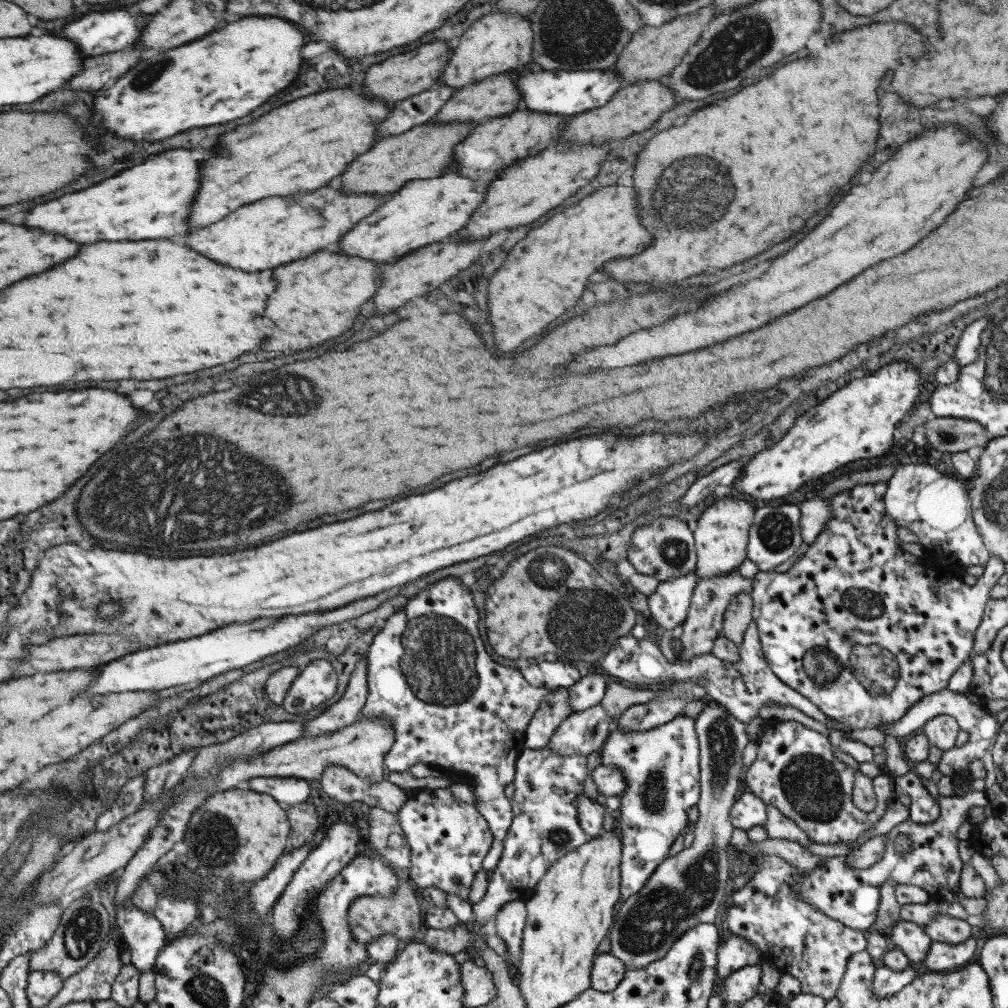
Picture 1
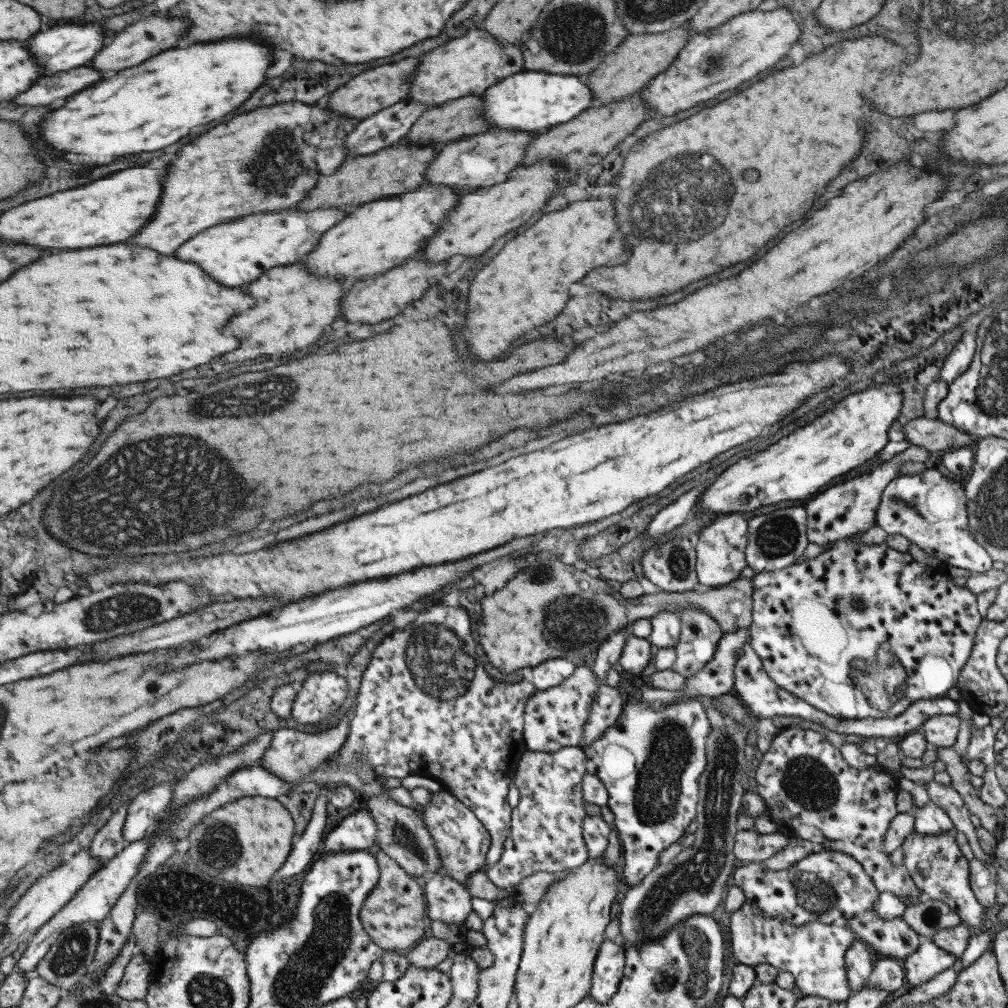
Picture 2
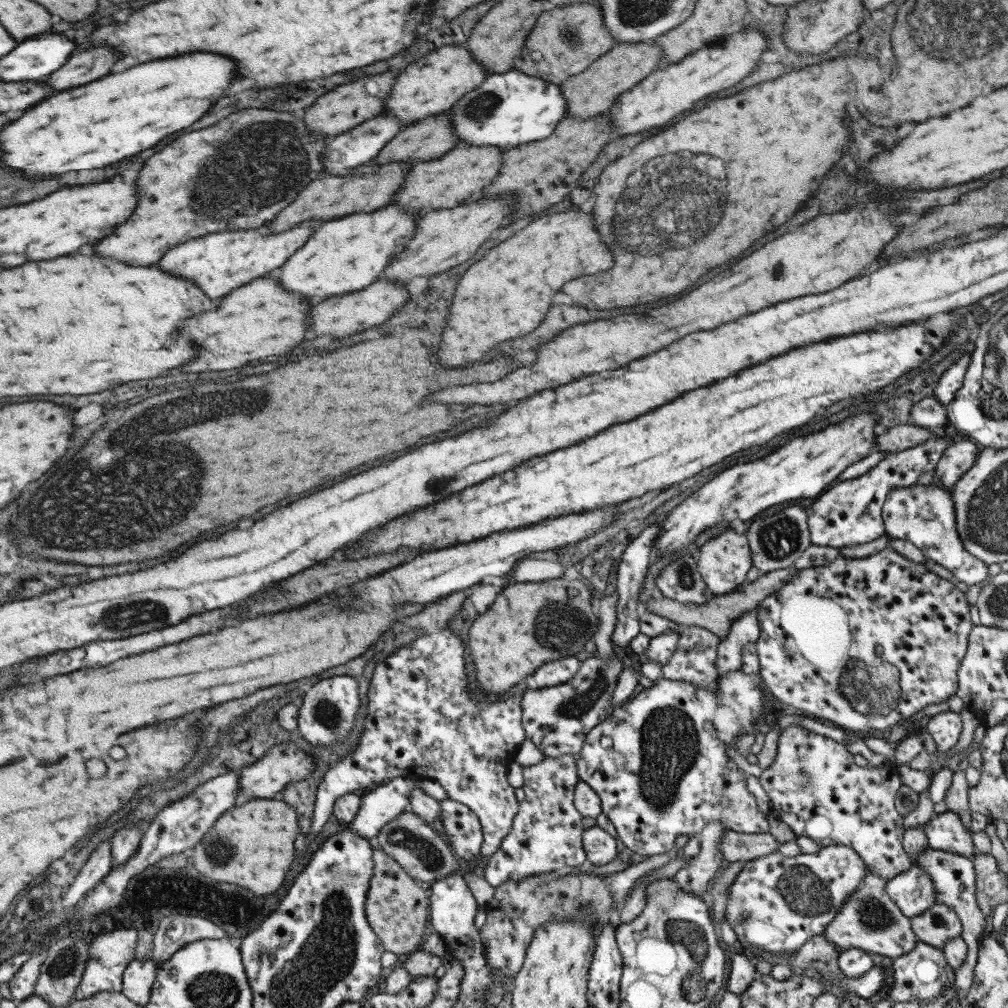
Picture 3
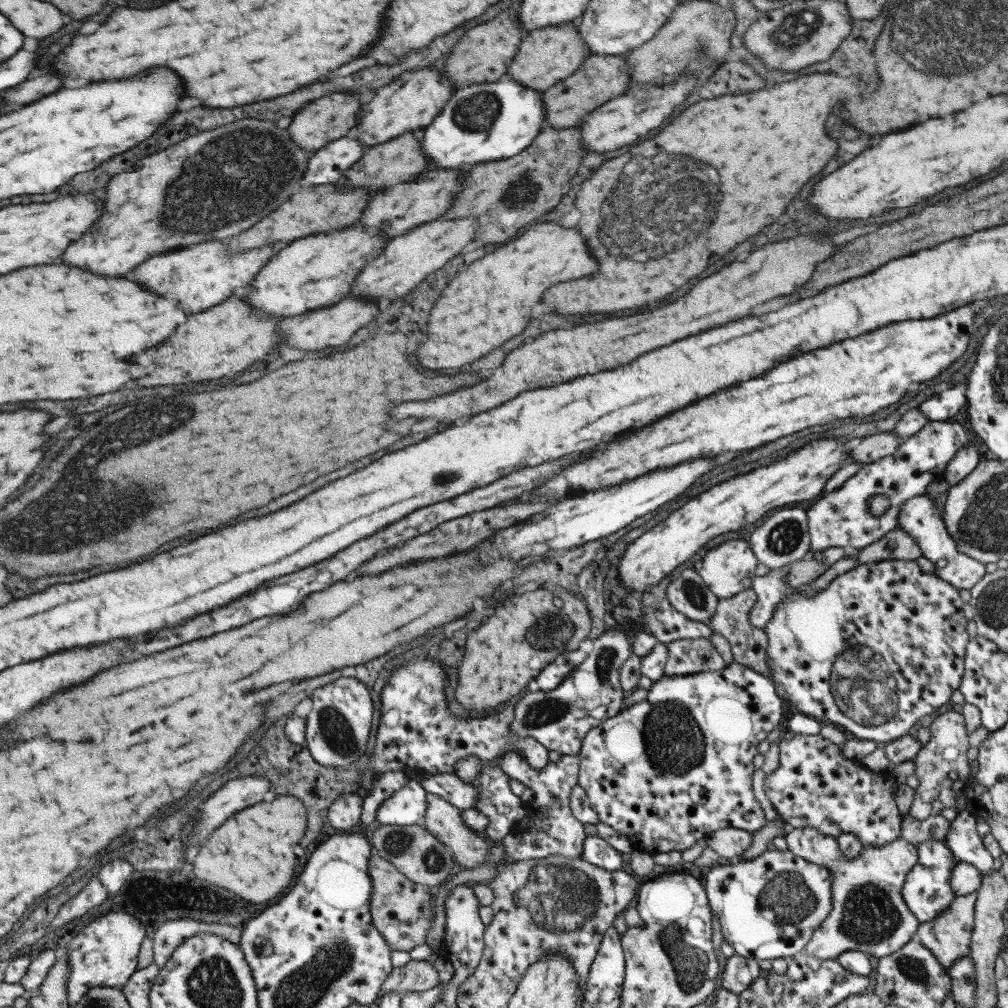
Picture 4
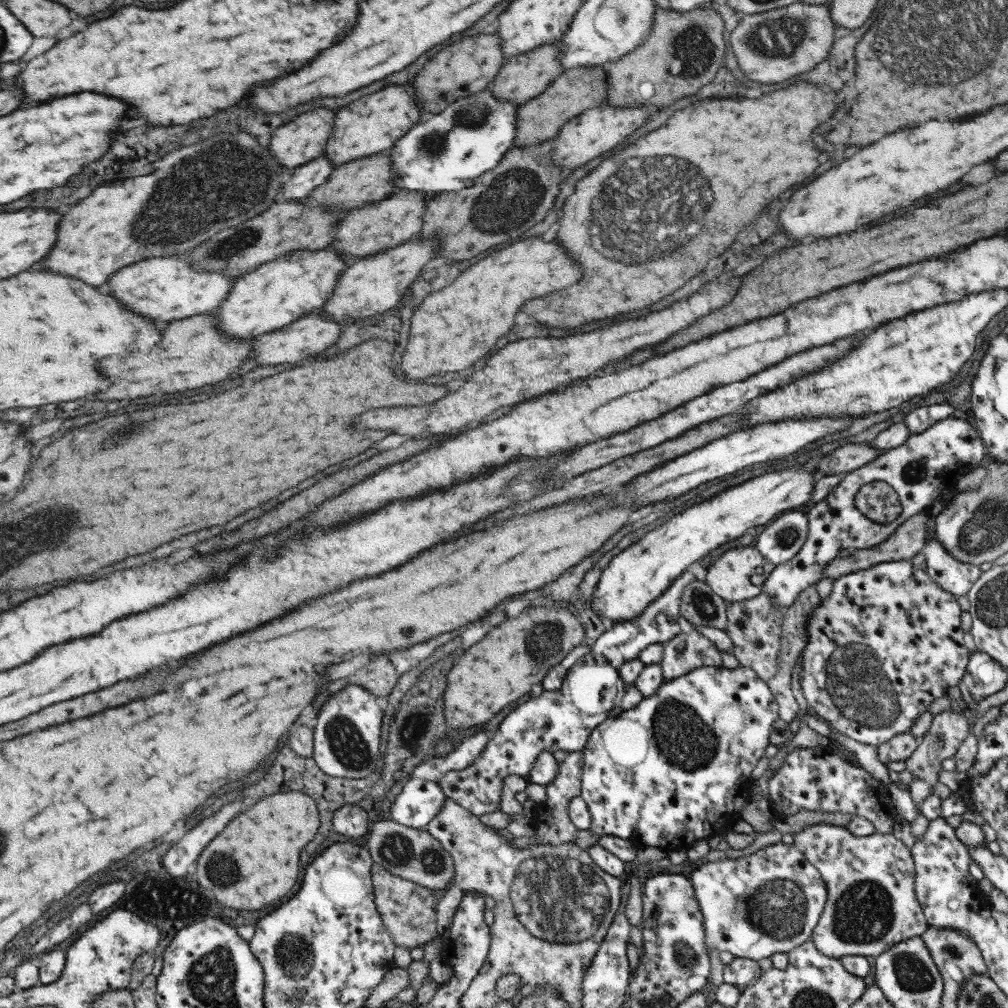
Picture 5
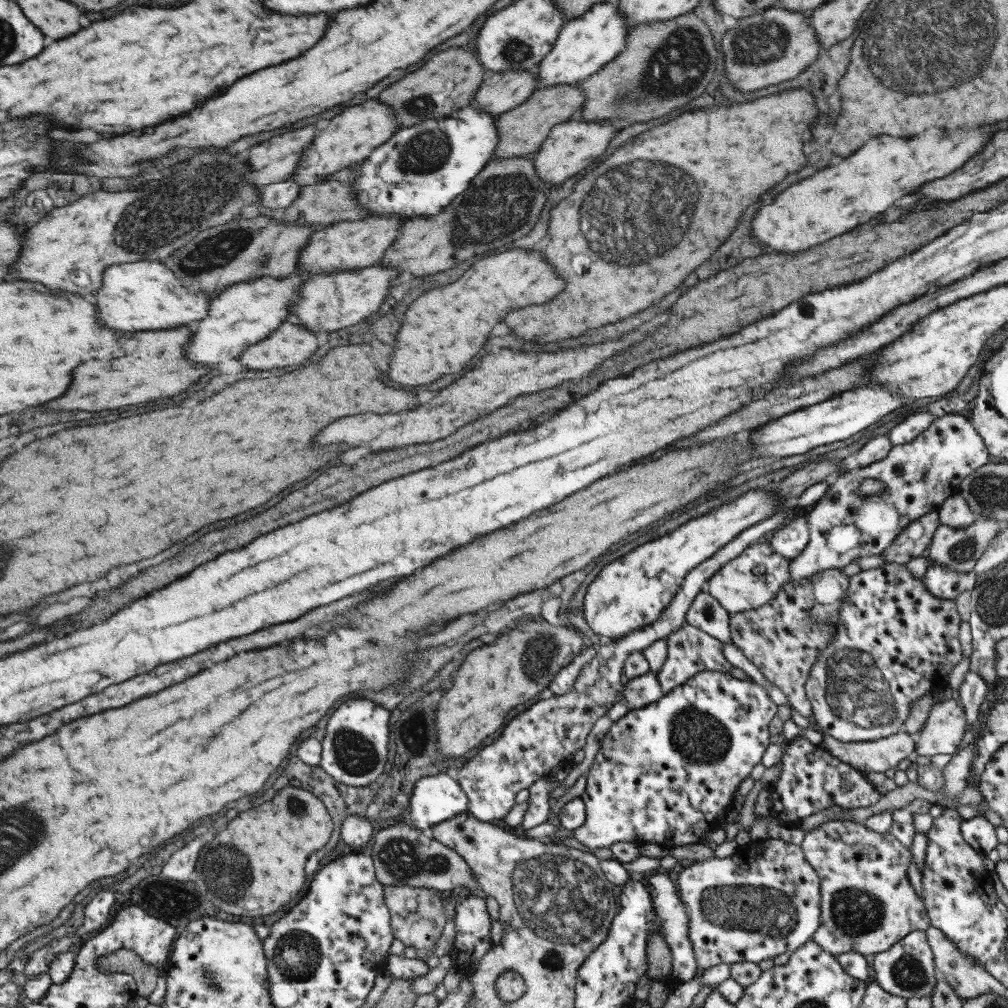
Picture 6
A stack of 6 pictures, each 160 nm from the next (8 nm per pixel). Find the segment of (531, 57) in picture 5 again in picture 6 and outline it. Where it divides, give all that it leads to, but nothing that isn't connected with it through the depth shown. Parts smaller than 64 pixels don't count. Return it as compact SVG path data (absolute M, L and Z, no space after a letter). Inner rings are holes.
M525 72L490 73L481 81L469 105L477 112L493 117L508 112L525 102L538 84L536 74Z

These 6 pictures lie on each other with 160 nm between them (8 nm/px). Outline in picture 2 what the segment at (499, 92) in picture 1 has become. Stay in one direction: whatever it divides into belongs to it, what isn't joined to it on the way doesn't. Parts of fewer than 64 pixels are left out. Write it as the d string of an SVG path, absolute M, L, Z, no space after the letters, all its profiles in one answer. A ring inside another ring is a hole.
M467 95L466 97L444 102L442 105L433 106L433 108L423 112L417 118L415 124L410 126L405 141L415 146L427 146L431 143L443 146L455 139L481 133L488 128L488 124L479 114L479 106L483 106L481 95Z

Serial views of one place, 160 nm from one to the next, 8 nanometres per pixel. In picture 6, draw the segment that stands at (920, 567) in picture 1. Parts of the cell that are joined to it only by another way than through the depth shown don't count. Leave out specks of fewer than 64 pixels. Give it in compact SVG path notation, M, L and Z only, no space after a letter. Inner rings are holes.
M885 563L873 570L863 570L849 577L847 594L839 608L838 621L834 630L835 640L829 641L824 649L816 656L816 662L809 670L809 676L804 683L804 693L812 708L812 716L816 729L823 735L835 738L839 742L856 743L869 742L901 731L902 724L908 717L910 706L927 692L938 692L946 686L951 669L962 660L961 648L957 640L957 630L960 618L956 612L954 600L935 598L923 588L919 578L911 576L904 565Z

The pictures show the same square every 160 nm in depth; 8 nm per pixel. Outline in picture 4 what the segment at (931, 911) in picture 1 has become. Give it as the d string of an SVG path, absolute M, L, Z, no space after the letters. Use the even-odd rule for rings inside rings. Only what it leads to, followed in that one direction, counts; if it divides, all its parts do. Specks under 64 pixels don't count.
M976 892L955 897L950 902L950 905L945 910L942 910L941 913L937 914L934 919L927 922L920 922L917 925L914 939L927 948L946 970L955 960L964 957L970 951L970 936L973 928L974 904L976 901Z

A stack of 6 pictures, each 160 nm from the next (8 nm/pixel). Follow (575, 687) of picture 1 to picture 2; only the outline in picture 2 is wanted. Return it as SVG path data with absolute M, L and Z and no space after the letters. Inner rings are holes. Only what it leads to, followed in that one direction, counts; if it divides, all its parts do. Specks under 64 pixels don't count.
M626 626L626 628L608 636L598 646L596 654L591 661L591 666L593 668L593 675L595 675L598 680L601 680L601 682L603 682L605 673L607 673L611 667L617 667L621 649L629 636L630 629L629 626Z

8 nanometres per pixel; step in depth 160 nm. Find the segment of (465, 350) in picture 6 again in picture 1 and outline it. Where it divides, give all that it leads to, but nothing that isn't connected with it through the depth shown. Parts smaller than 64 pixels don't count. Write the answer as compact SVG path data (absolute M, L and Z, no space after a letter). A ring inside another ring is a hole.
M603 186L586 196L587 198L579 200L575 206L551 216L547 224L543 222L541 226L531 230L523 240L519 240L515 248L509 250L503 266L491 276L487 288L487 308L497 350L501 352L513 350L523 340L537 336L549 322L553 322L567 308L571 308L581 296L589 274L593 274L605 260L639 254L645 246L649 246L651 234L639 224L633 188Z

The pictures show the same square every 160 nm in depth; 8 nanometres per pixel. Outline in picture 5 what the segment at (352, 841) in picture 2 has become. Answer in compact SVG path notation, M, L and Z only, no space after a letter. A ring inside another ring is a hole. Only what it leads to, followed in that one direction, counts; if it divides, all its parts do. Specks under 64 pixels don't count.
M409 778L402 784L402 789L394 796L394 799L383 805L383 818L395 821L397 824L414 828L425 829L426 824L441 810L445 796L435 781L427 781L421 778Z

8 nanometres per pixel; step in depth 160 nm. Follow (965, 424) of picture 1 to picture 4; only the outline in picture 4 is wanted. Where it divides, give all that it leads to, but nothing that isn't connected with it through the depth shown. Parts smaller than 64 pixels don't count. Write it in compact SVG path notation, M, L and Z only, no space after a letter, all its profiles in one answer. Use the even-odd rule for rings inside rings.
M893 431L863 437L855 448L849 450L850 461L860 462L864 465L882 456L893 454L903 439L902 436L894 435Z

